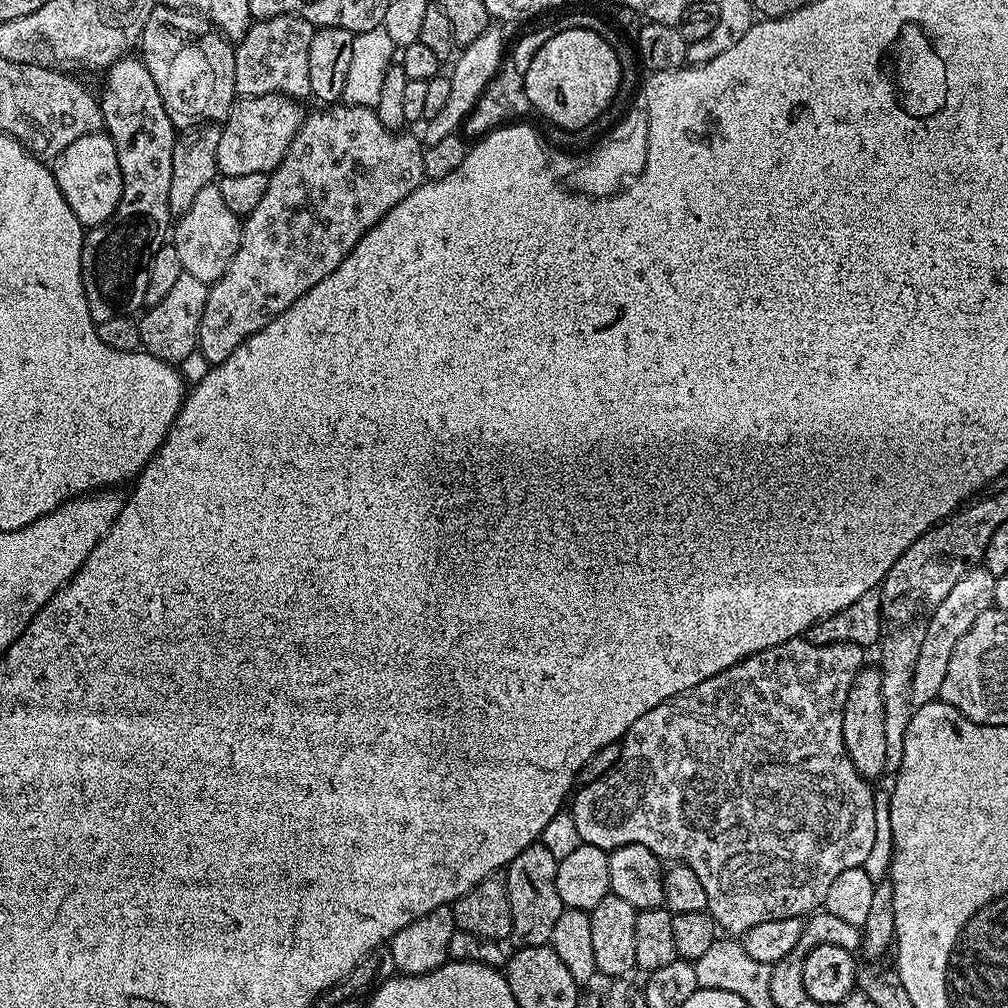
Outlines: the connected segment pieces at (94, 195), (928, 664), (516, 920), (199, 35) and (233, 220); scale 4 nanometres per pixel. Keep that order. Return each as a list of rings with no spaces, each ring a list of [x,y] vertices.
[[[103,131],[91,132],[78,138],[78,142],[70,142],[70,146],[66,146],[66,150],[56,156],[51,170],[70,210],[74,210],[78,222],[85,229],[91,230],[105,224],[116,213],[124,175],[118,166],[116,143]]]
[[[977,566],[967,572],[946,598],[927,617],[922,650],[918,654],[918,666],[914,666],[914,682],[912,683],[912,702],[919,706],[929,704],[939,697],[942,682],[946,678],[946,666],[950,666],[950,654],[954,654],[954,646],[970,626],[987,608],[993,607],[996,599],[996,577],[988,573],[987,568]]]
[[[542,842],[532,844],[518,858],[508,863],[506,883],[510,898],[510,914],[512,915],[513,941],[526,948],[543,948],[551,941],[554,925],[565,910],[562,898],[558,898],[556,885],[556,866],[558,861]]]
[[[157,6],[146,18],[138,48],[176,129],[227,120],[238,100],[234,82],[236,54],[228,37],[215,24],[195,10]]]
[[[213,182],[198,190],[198,198],[190,202],[184,212],[179,213],[170,232],[170,243],[178,250],[185,272],[194,274],[203,284],[211,286],[230,266],[240,245],[241,217],[236,216],[222,199],[219,183]]]

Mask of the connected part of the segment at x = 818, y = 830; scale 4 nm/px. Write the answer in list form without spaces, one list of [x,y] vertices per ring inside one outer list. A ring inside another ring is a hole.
[[[797,638],[795,640],[787,640],[778,646],[770,646],[766,650],[762,650],[753,656],[747,656],[745,660],[739,660],[734,666],[730,666],[726,670],[722,670],[718,674],[714,674],[714,678],[706,678],[706,682],[702,682],[698,686],[694,686],[689,692],[683,692],[682,695],[667,700],[664,704],[654,706],[654,710],[650,710],[646,714],[642,714],[642,718],[638,718],[638,722],[634,722],[634,726],[630,726],[630,730],[625,734],[620,750],[620,761],[613,766],[606,774],[602,774],[602,778],[598,778],[594,782],[583,785],[575,793],[574,799],[570,804],[570,811],[574,818],[574,823],[578,825],[578,834],[581,841],[585,844],[593,844],[605,850],[613,848],[621,848],[627,844],[641,844],[652,851],[655,856],[667,858],[672,862],[679,862],[690,866],[690,870],[694,870],[694,874],[698,874],[698,882],[702,882],[702,886],[706,890],[706,898],[710,905],[710,911],[713,920],[721,929],[724,928],[728,934],[743,934],[749,928],[758,926],[758,922],[770,922],[778,918],[790,918],[791,916],[803,917],[805,914],[811,914],[821,907],[826,898],[826,890],[830,890],[830,882],[834,882],[834,878],[838,878],[838,874],[842,874],[842,870],[850,870],[851,868],[859,868],[867,865],[867,860],[871,858],[872,851],[876,848],[876,804],[872,801],[872,792],[867,788],[865,777],[861,776],[860,771],[850,762],[850,758],[844,749],[844,739],[842,738],[842,722],[844,721],[844,707],[846,706],[846,698],[850,686],[854,682],[854,678],[859,674],[862,665],[865,663],[865,653],[857,646],[857,644],[827,644],[826,646],[818,646],[811,644],[807,638]]]

